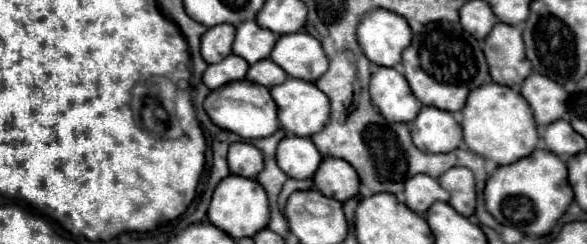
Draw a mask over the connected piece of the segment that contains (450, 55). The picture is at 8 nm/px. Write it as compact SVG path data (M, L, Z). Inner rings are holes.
M435 22L423 26L413 42L403 52L403 74L413 88L413 94L425 104L439 110L457 112L465 106L467 94L489 80L489 68L485 64L479 42L461 28L459 22Z

